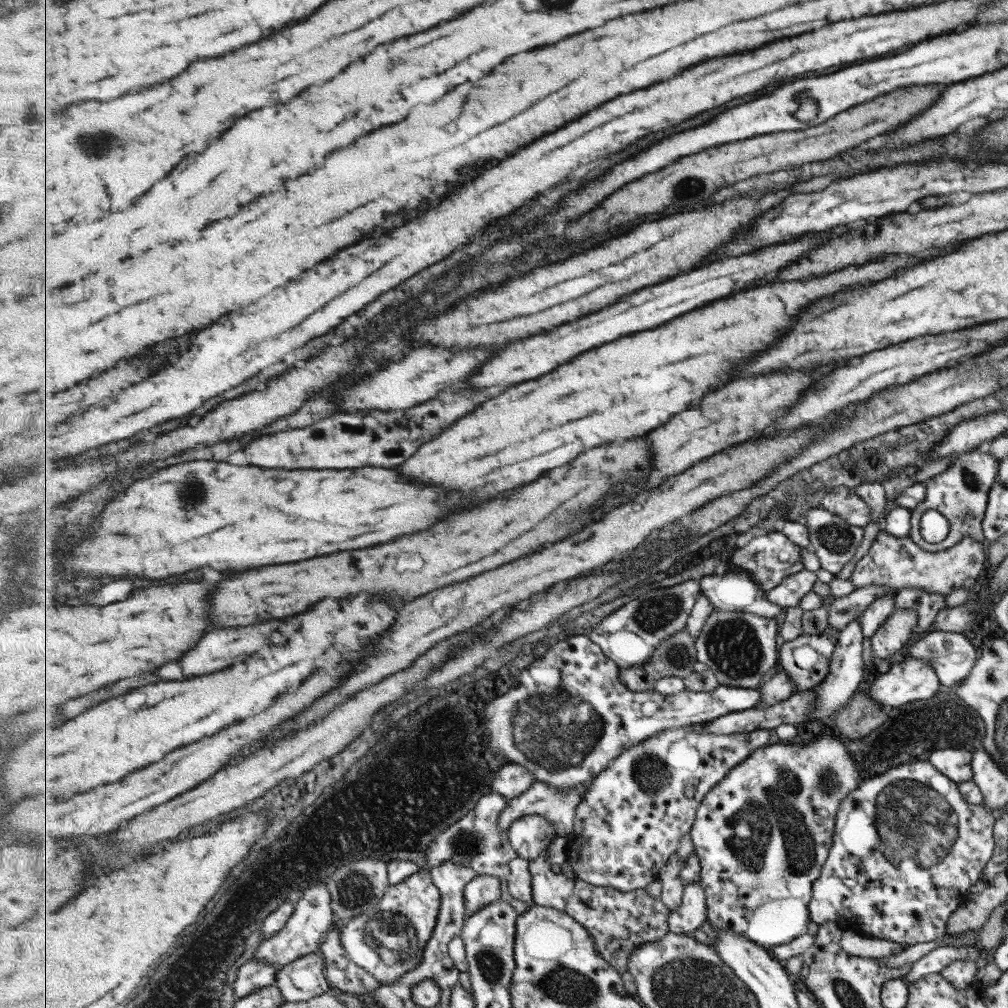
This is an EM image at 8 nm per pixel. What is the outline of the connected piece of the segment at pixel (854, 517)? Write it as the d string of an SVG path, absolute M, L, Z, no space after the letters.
M836 486L827 492L821 498L820 507L841 518L846 524L861 529L870 523L872 516L871 508L865 500L845 486Z

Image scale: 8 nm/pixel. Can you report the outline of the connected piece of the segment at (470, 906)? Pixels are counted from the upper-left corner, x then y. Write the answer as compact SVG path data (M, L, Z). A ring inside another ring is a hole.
M478 875L466 886L467 916L502 898L505 883L499 877Z

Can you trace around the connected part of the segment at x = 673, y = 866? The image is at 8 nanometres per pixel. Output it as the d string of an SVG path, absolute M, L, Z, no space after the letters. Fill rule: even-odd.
M675 853L671 860L667 862L667 866L663 866L661 873L658 875L658 880L662 884L662 901L673 912L677 907L681 907L683 903L684 890L686 884L681 878L681 869L684 863Z

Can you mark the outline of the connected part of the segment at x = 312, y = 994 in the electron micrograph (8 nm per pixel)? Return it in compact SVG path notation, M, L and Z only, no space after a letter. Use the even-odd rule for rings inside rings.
M320 952L302 956L280 969L275 985L286 1003L308 1002L330 993L333 988L327 981L326 961Z

